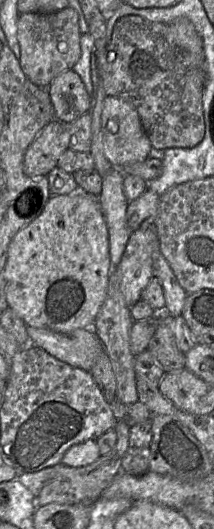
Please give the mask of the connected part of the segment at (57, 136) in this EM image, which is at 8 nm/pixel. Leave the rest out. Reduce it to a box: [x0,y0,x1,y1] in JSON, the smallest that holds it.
[23,119,69,177]

